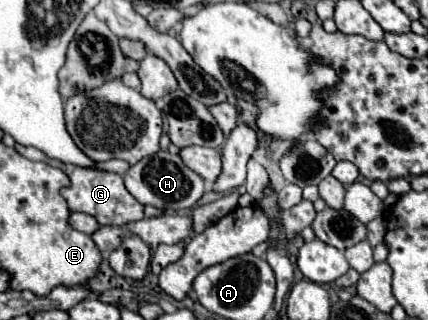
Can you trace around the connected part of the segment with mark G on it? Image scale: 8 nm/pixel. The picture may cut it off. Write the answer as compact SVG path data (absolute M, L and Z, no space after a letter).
M74 167L70 175L70 187L62 189L60 195L66 199L70 211L82 211L98 219L100 225L126 225L130 221L138 221L144 217L144 207L126 191L124 179L116 173L100 171L96 167Z

